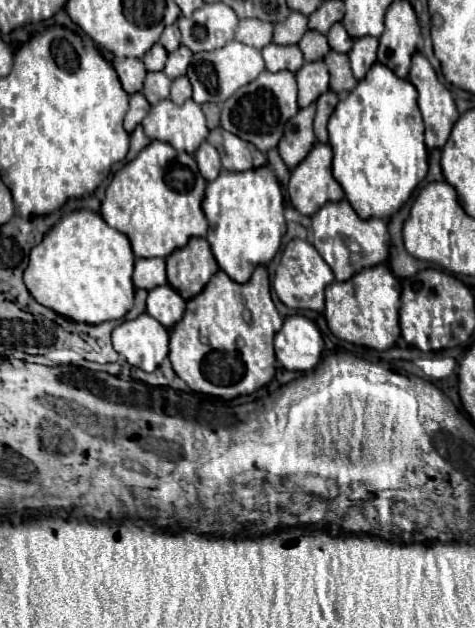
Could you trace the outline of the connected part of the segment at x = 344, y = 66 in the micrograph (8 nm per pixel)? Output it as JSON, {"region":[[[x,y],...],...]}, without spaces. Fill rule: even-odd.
{"region":[[[330,51],[330,53],[324,57],[324,63],[328,65],[328,71],[330,71],[330,89],[332,89],[340,99],[344,99],[346,93],[350,93],[350,91],[356,87],[356,79],[354,79],[354,75],[352,75],[348,55]]]}

